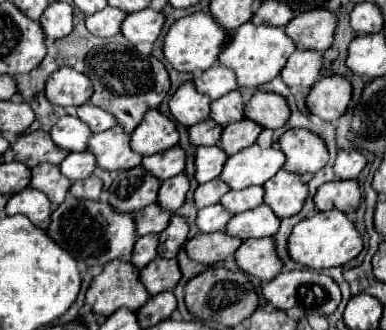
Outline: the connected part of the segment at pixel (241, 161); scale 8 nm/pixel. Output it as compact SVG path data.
M255 144L229 156L219 178L227 182L231 190L243 190L253 184L265 184L283 168L283 164L285 154L279 148L261 148Z

